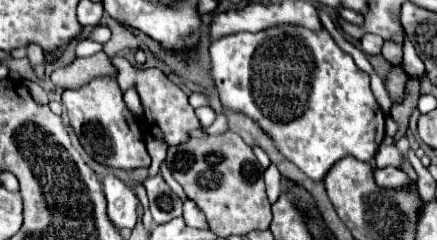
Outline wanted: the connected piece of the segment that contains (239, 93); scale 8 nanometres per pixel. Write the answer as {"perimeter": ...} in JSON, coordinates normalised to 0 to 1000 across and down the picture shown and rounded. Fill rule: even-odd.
{"perimeter":[[[645,104],[645,113],[622,113],[622,121],[609,121],[609,129],[595,129],[595,138],[540,138],[540,146],[526,146],[526,154],[508,154],[499,171],[490,171],[481,188],[481,304],[490,321],[490,346],[494,346],[494,371],[499,371],[499,404],[508,421],[508,438],[517,454],[531,454],[531,463],[549,463],[558,471],[563,488],[572,488],[622,588],[627,604],[636,613],[636,629],[664,663],[673,688],[682,688],[709,746],[719,754],[737,754],[737,738],[746,729],[746,713],[783,654],[815,654],[819,671],[847,671],[874,579],[879,579],[879,471],[870,454],[870,438],[860,429],[856,396],[851,396],[851,371],[847,371],[847,313],[824,296],[810,263],[810,246],[787,221],[769,179],[764,163],[755,154],[751,129],[732,129],[732,138],[719,138],[719,129],[705,129],[696,113],[673,113],[673,104]]]}

